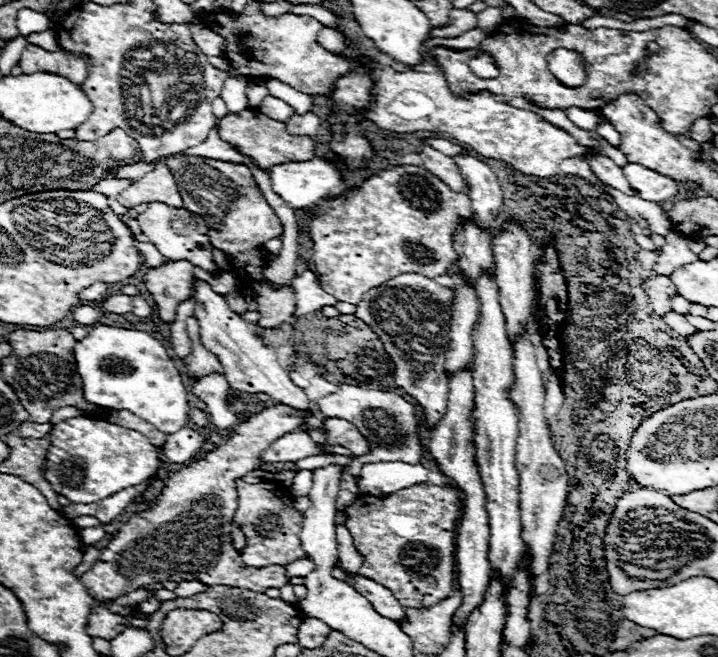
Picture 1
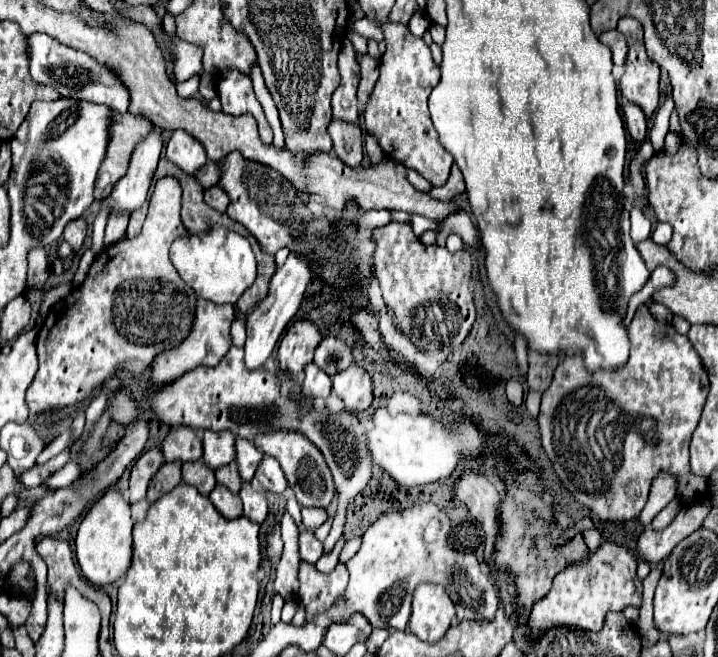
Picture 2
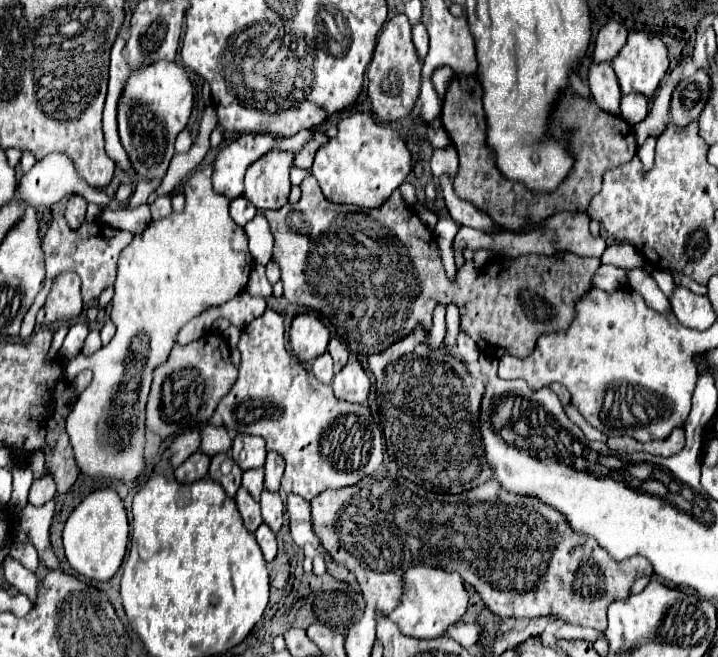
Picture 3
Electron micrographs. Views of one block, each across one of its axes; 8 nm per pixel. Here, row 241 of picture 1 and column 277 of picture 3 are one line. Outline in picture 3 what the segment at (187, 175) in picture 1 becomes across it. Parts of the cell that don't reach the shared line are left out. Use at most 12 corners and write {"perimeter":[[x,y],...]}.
{"perimeter":[[400,192],[264,210],[288,302],[358,356],[458,304],[488,358],[566,330],[600,258],[446,278]]}

